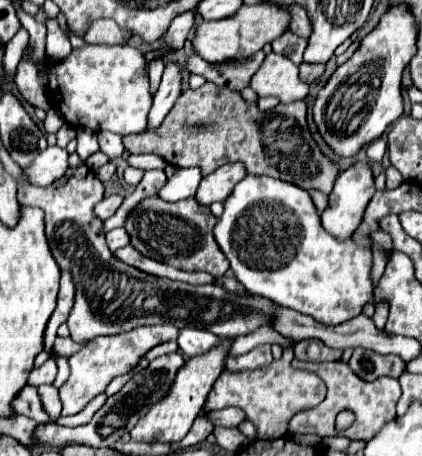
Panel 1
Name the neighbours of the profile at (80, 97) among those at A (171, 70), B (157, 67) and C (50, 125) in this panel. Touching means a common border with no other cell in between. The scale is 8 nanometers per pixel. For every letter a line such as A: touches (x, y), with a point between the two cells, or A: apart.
A: touches (149, 111)
B: touches (149, 79)
C: touches (59, 111)

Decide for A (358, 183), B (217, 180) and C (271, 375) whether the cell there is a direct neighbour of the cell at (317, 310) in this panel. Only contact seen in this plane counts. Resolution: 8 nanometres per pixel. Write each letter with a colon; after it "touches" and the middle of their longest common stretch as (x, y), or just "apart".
A: touches (330, 233)
B: touches (234, 188)
C: apart

